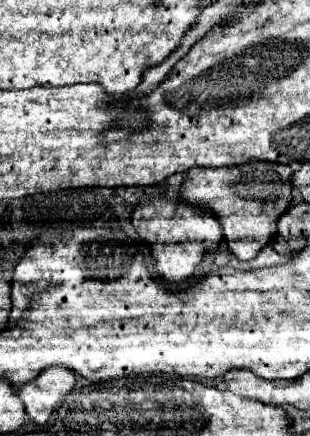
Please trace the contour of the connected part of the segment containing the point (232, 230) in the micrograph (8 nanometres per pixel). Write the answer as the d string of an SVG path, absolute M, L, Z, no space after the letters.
M252 162L232 168L192 168L179 187L184 200L210 206L224 226L224 238L238 260L252 260L274 238L276 220L292 204L292 170L284 164Z

